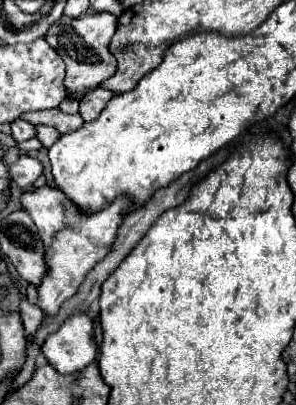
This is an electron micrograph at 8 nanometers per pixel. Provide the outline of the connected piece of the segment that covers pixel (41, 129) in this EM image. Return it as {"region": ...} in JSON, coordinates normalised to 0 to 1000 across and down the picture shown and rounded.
{"region":[[[122,306],[122,341],[149,356],[149,365],[169,365],[189,351],[196,336],[203,336],[196,321],[182,321],[169,311],[149,311],[149,306]]]}

